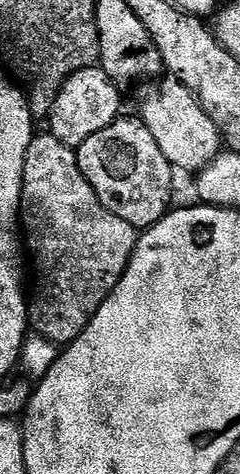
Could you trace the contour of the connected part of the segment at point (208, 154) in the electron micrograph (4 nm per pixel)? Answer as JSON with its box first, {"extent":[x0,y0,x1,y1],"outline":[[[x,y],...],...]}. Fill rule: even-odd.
{"extent":[139,77,223,173],"outline":[[[165,77],[154,82],[150,87],[153,88],[150,89],[149,96],[141,103],[139,118],[142,123],[147,125],[147,129],[151,129],[151,137],[155,137],[159,149],[163,152],[163,157],[167,157],[167,161],[178,172],[196,173],[203,170],[207,165],[211,165],[211,161],[215,161],[215,157],[220,155],[223,150],[223,136],[217,127],[217,122],[197,104],[197,98],[179,80]]]}

